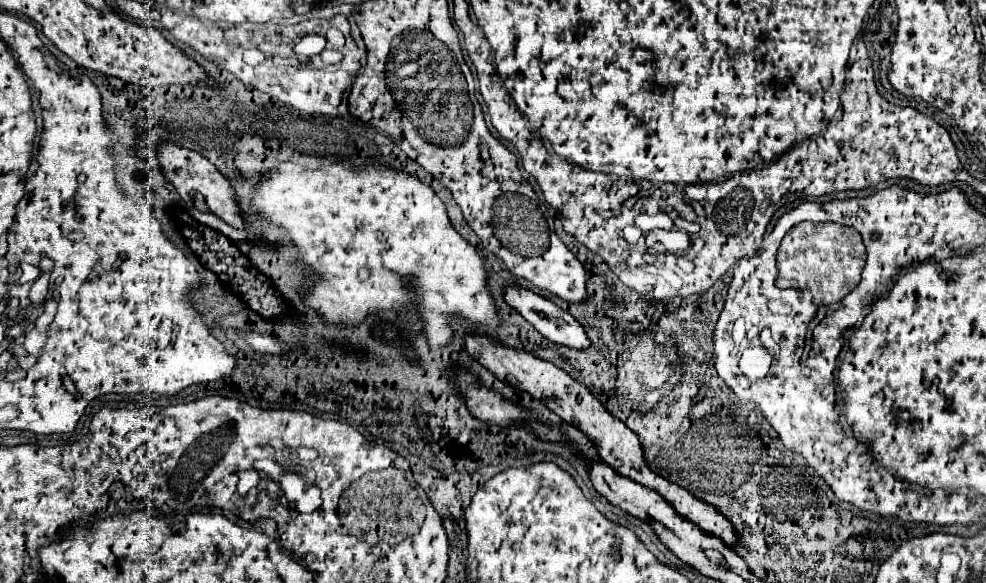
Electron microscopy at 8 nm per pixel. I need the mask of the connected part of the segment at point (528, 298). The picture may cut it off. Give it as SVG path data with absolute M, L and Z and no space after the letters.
M509 287L505 291L505 301L551 343L579 351L591 347L583 325L579 325L573 315L557 307L553 301L521 287Z

